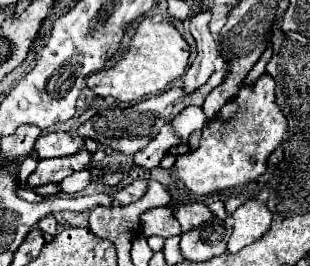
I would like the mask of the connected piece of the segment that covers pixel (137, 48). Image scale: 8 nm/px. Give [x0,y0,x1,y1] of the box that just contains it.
[87,17,191,103]

